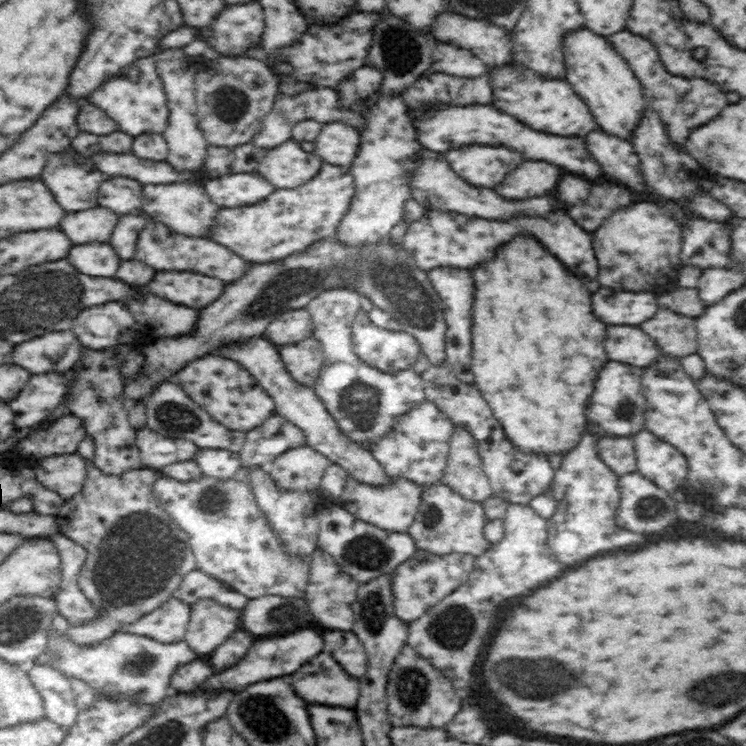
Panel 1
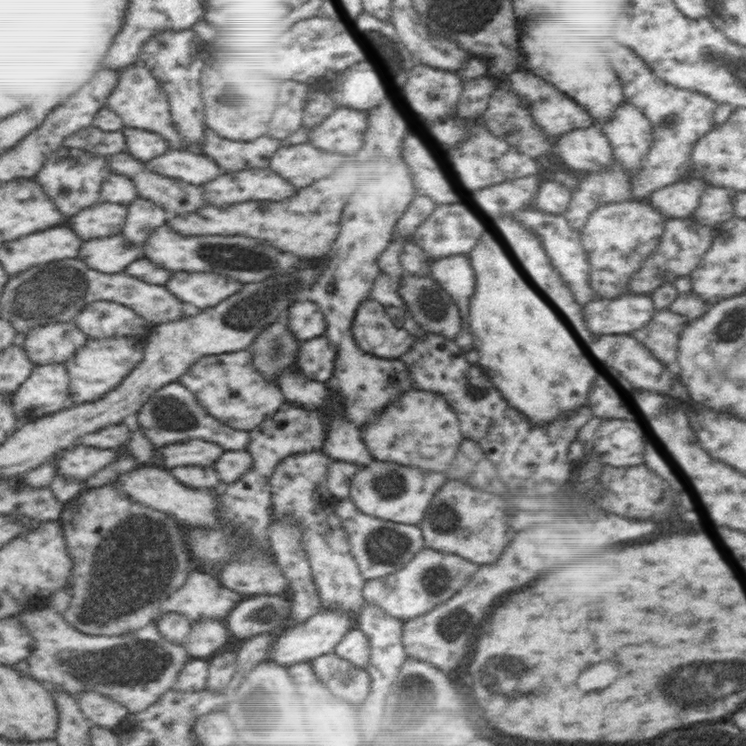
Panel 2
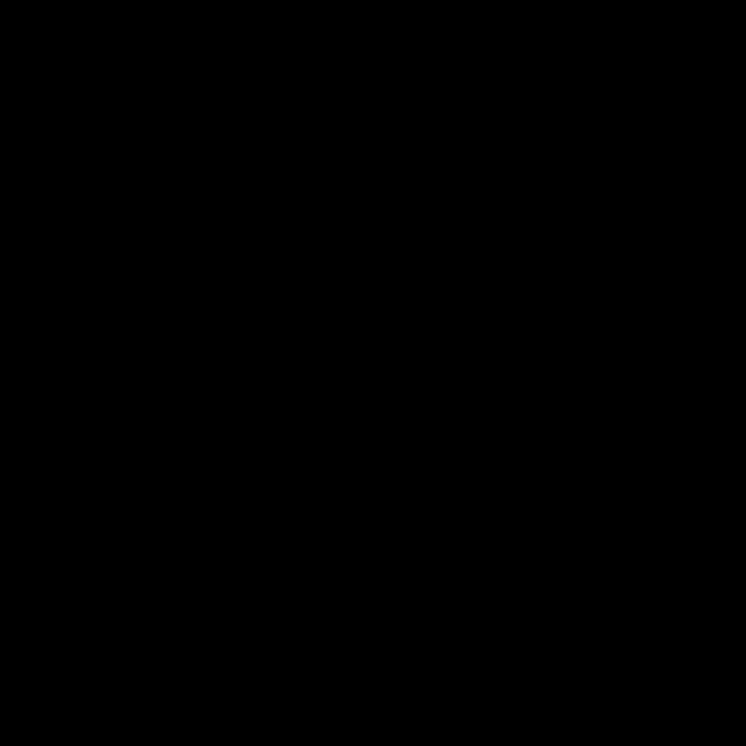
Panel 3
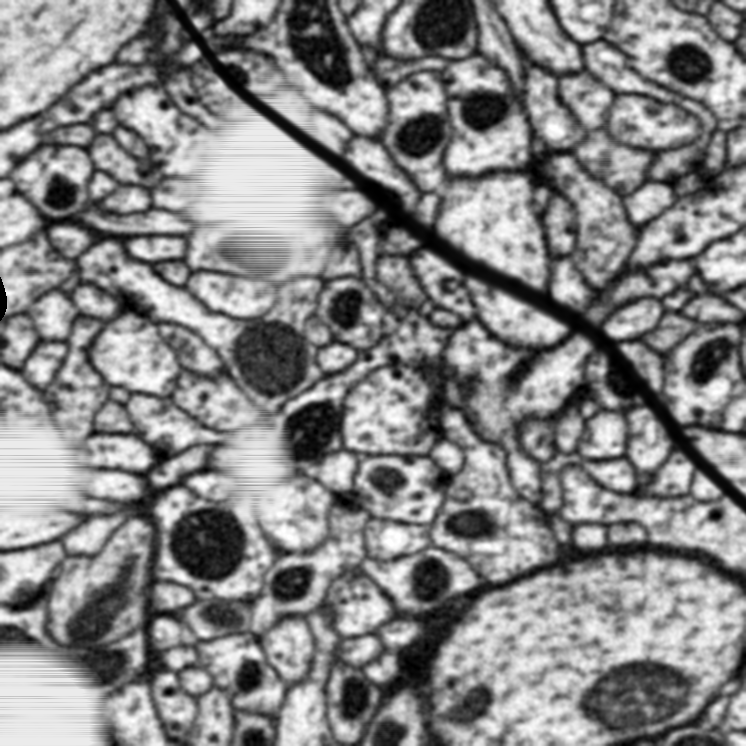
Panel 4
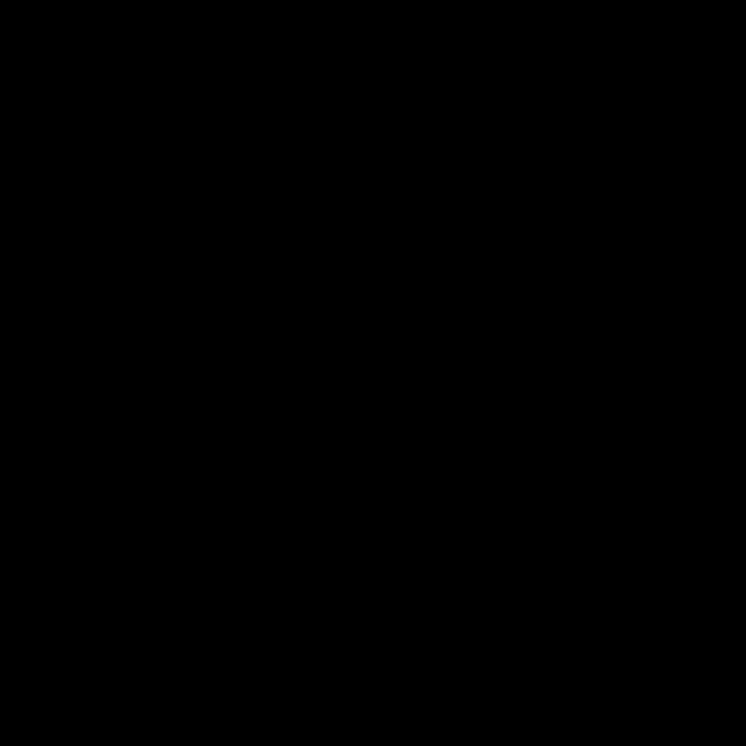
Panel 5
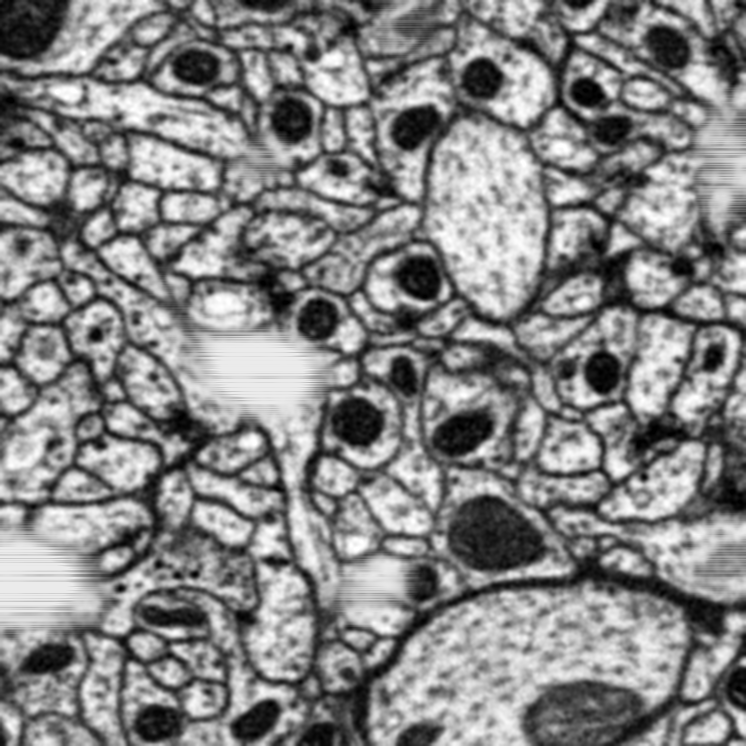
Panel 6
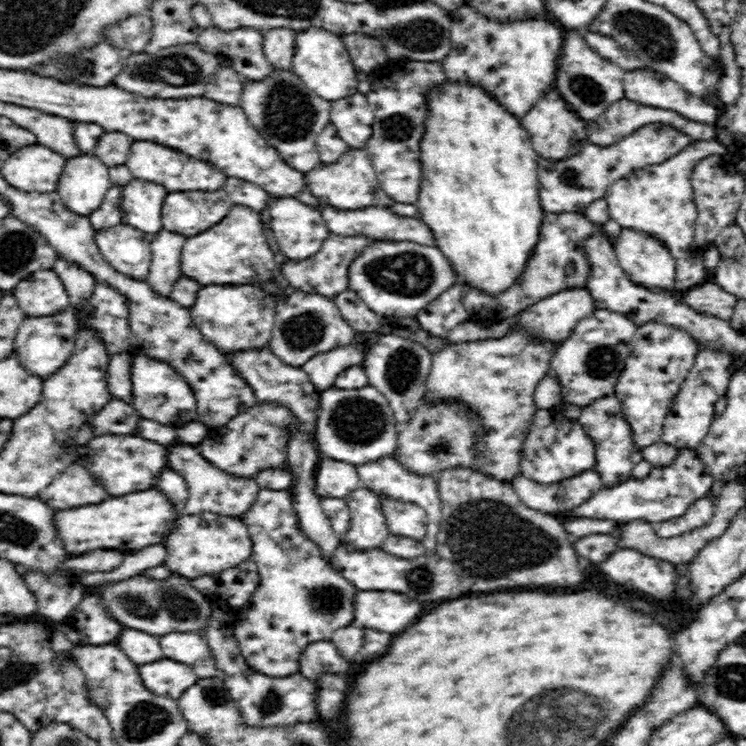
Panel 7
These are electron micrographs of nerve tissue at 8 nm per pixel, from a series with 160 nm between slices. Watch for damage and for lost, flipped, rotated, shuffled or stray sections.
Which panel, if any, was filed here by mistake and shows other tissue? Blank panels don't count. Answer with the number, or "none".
none

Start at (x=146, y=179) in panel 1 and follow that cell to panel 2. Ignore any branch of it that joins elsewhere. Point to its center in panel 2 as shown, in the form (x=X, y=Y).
(x=196, y=170)

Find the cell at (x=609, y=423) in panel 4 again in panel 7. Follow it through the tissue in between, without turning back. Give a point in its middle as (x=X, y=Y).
(x=557, y=449)

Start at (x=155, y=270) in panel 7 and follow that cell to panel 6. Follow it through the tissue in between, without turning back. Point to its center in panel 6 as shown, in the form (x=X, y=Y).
(x=163, y=242)

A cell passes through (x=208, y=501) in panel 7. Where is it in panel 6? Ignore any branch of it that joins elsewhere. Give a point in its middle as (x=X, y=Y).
(x=251, y=501)

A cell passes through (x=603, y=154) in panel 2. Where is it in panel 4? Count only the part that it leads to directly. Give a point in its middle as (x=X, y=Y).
(x=552, y=122)

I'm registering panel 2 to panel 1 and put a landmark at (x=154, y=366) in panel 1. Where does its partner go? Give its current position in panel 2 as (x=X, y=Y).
(x=159, y=362)

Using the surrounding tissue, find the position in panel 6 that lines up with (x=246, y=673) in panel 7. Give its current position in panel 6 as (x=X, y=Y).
(x=246, y=673)

